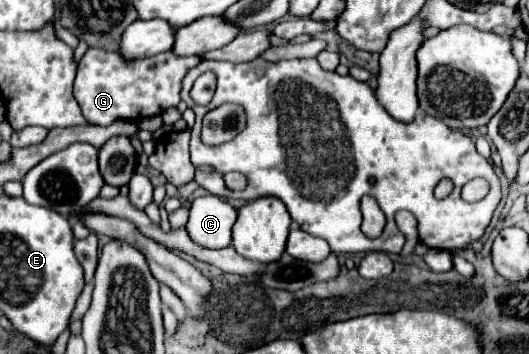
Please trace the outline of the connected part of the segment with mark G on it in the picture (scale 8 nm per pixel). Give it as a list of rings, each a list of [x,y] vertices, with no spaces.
[[[87,49],[79,61],[75,77],[75,99],[83,115],[97,125],[111,125],[119,119],[139,121],[143,117],[161,115],[181,101],[181,81],[189,69],[199,63],[199,57],[181,57],[165,51],[145,59],[125,59],[119,53],[105,49]]]

